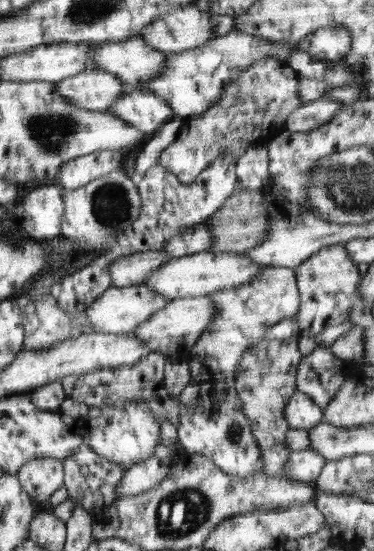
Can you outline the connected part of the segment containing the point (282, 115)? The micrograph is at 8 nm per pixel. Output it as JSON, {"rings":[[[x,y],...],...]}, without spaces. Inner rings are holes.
{"rings":[[[274,58],[252,63],[248,70],[228,83],[222,97],[218,97],[204,114],[188,117],[186,130],[178,131],[174,141],[161,152],[157,164],[174,173],[182,184],[192,184],[220,155],[234,153],[238,160],[248,147],[268,143],[285,132],[289,118],[303,106],[305,101],[300,97],[302,80],[297,69]]]}

